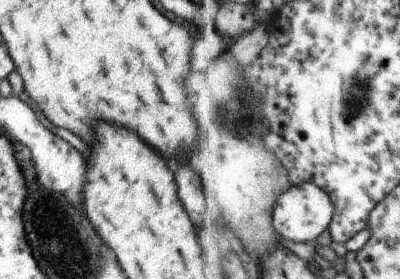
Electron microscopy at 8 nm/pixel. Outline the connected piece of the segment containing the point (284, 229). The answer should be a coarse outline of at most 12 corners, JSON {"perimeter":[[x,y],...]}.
{"perimeter":[[314,182],[292,185],[275,224],[295,242],[321,238],[336,216],[332,195]]}

